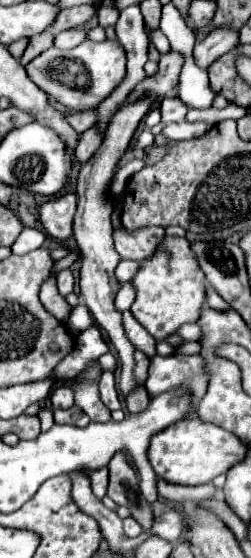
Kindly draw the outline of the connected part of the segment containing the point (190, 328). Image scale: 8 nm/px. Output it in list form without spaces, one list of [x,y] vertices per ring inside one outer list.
[[[197,324],[182,325],[177,334],[179,334],[185,341],[197,341],[201,336],[201,330]]]

